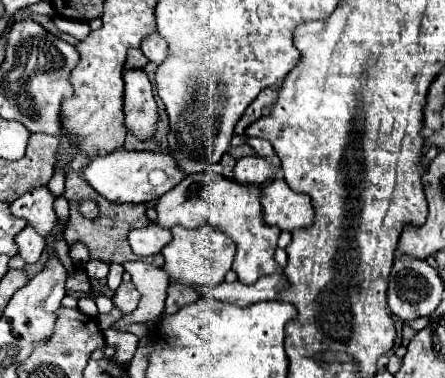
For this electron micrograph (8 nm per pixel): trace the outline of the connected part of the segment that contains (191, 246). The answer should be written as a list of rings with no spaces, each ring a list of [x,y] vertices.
[[[211,223],[195,227],[195,229],[175,225],[171,229],[171,233],[173,233],[171,243],[167,243],[161,249],[161,253],[165,257],[163,271],[171,277],[171,281],[189,283],[193,287],[223,283],[223,277],[231,269],[231,263],[233,263],[233,257],[235,257],[235,243],[231,241],[229,235],[219,231],[217,227],[213,229]]]

